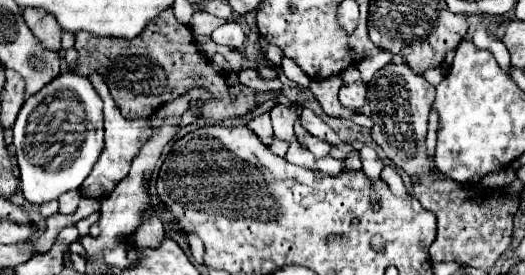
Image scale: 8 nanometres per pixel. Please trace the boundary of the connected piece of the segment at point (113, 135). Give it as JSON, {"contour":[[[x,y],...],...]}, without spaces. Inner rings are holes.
{"contour":[[[91,73],[87,77],[91,83],[95,83],[95,89],[97,93],[101,95],[103,99],[103,115],[105,115],[105,147],[103,147],[103,153],[97,161],[97,165],[93,167],[91,175],[85,179],[85,185],[81,185],[81,191],[85,197],[91,197],[91,199],[101,199],[101,197],[107,197],[117,181],[121,181],[121,177],[125,177],[125,173],[129,173],[129,161],[133,159],[133,153],[137,153],[137,149],[141,149],[141,145],[149,139],[149,133],[153,133],[151,125],[149,125],[149,119],[125,119],[119,109],[117,109],[117,103],[113,101],[113,97],[109,95],[107,91],[107,85],[101,85],[105,83],[101,79],[101,75],[97,73]]]}

